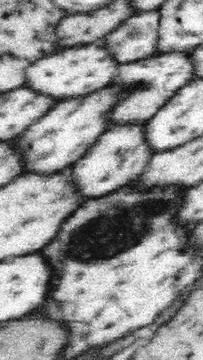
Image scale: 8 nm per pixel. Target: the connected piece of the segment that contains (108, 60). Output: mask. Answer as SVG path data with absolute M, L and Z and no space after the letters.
M100 40L77 46L64 46L32 63L27 69L25 85L52 94L56 101L70 96L82 96L112 83L118 75L120 64L114 52Z

